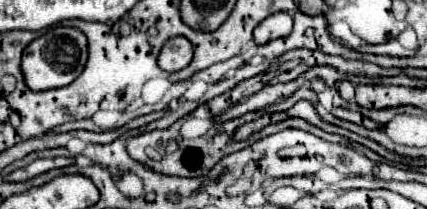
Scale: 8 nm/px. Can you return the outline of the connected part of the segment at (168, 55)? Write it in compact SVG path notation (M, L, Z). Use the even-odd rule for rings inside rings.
M175 36L163 44L157 64L161 70L171 74L171 72L177 72L177 70L183 70L185 66L189 66L191 60L193 60L191 42L183 36Z

